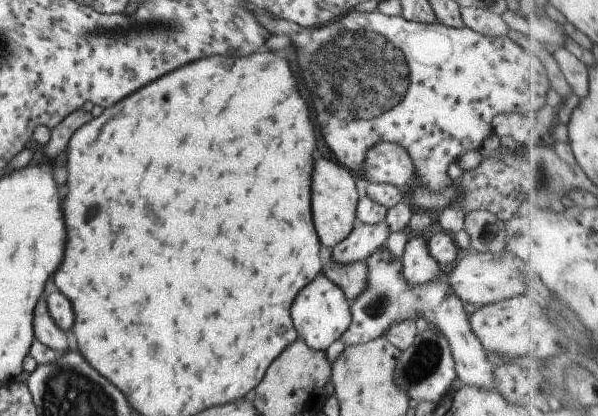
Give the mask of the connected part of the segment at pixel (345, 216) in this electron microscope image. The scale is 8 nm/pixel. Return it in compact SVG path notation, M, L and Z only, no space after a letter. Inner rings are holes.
M318 158L314 162L314 176L312 176L312 220L318 234L322 248L332 248L340 240L344 240L352 231L356 222L356 202L361 192L361 185L348 169L342 168L330 160Z

